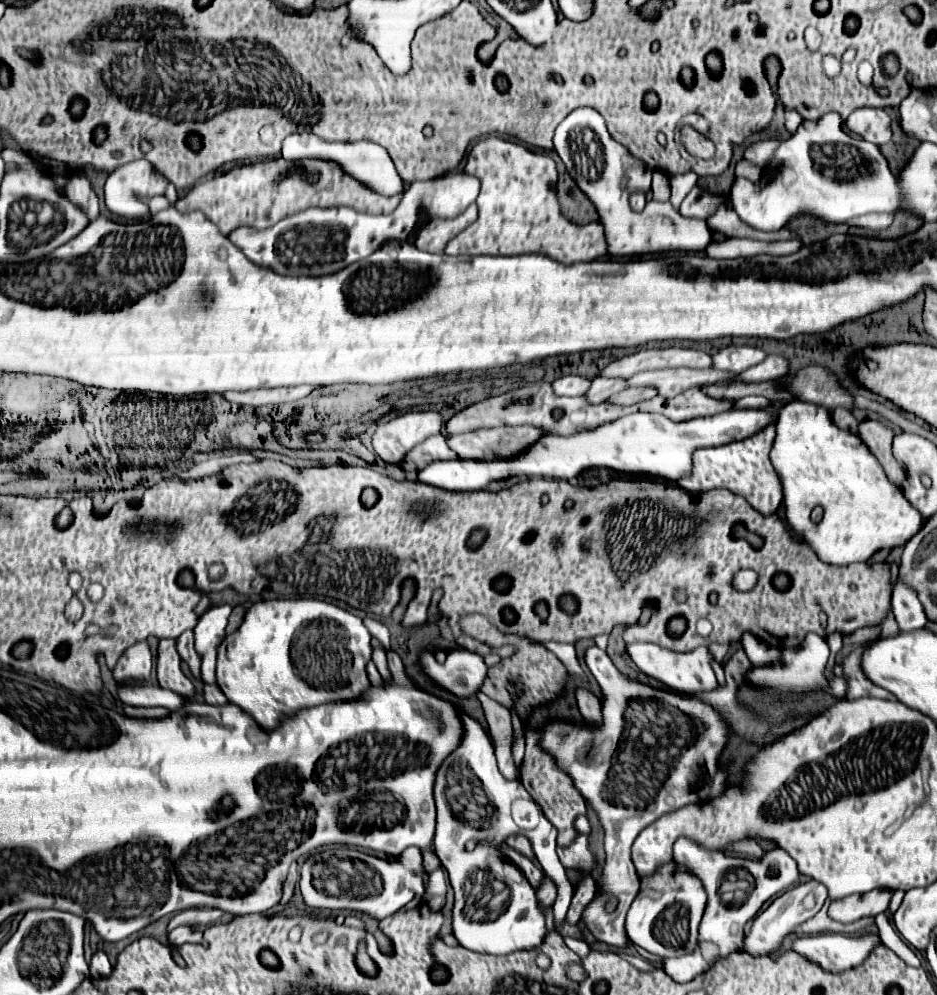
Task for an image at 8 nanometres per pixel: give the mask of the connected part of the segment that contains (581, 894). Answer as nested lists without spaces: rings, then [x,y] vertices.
[[[585,876],[583,880],[579,880],[579,888],[575,888],[569,912],[567,912],[567,922],[569,924],[577,924],[581,920],[581,914],[585,910],[585,906],[589,906],[589,902],[595,896],[595,882],[591,876]]]

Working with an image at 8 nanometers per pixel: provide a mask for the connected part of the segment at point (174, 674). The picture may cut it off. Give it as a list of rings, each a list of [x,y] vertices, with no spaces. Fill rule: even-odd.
[[[159,640],[159,656],[157,656],[157,678],[159,686],[173,690],[185,698],[191,698],[195,694],[193,682],[181,672],[179,668],[181,658],[177,654],[175,640]]]

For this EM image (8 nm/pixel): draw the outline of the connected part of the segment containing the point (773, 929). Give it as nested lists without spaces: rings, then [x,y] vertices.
[[[809,880],[809,882],[803,882],[791,890],[787,890],[785,894],[777,896],[769,908],[765,912],[761,912],[757,918],[755,918],[755,924],[751,928],[751,934],[745,938],[745,950],[749,950],[749,954],[771,954],[779,944],[781,940],[801,922],[809,920],[811,916],[815,916],[823,902],[827,898],[827,888],[815,880]]]

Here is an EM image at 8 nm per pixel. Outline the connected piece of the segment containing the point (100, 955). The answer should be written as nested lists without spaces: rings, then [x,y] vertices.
[[[98,950],[91,958],[91,976],[93,979],[99,979],[111,976],[113,966],[109,961],[107,954],[103,950]]]

